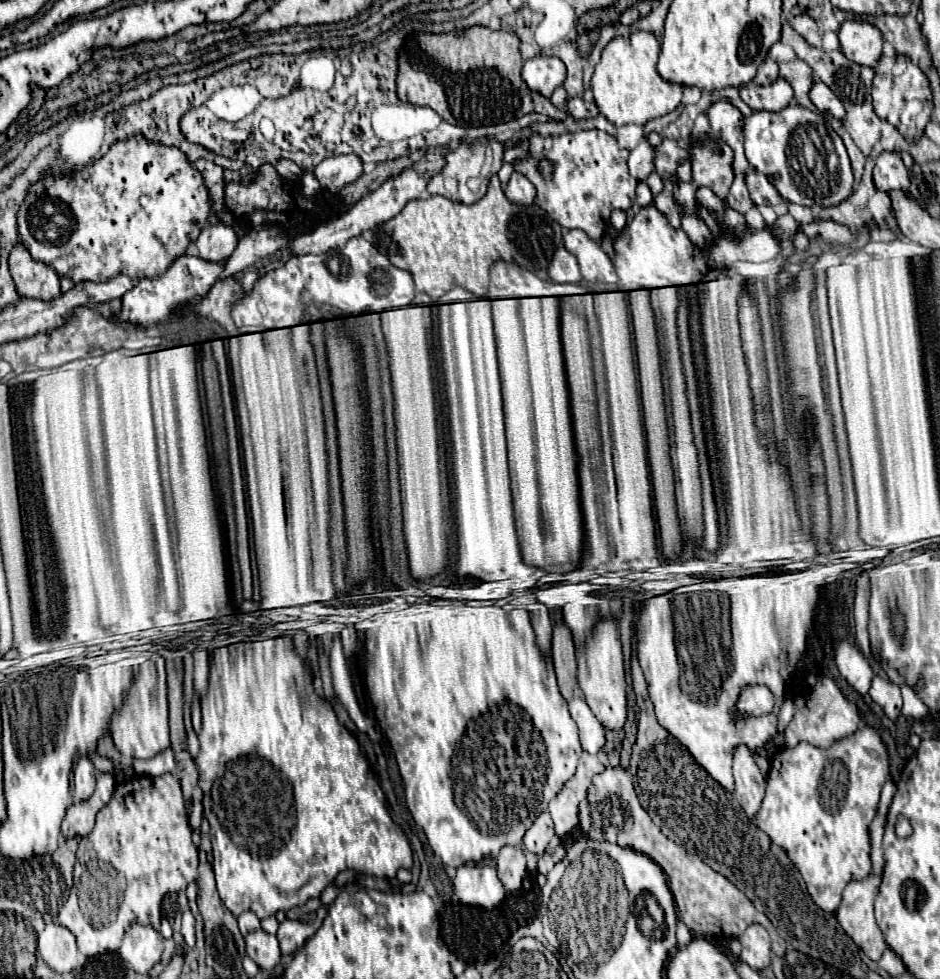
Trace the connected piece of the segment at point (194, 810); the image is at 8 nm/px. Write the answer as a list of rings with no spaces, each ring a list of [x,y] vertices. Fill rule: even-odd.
[[[192,801],[191,811],[189,813],[189,825],[195,830],[199,829],[203,820],[203,805],[199,801]]]

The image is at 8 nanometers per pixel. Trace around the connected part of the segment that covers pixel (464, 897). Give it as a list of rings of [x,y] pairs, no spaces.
[[[489,865],[459,867],[453,879],[453,891],[461,903],[479,905],[485,909],[493,909],[505,897],[505,889],[497,879],[497,869]]]

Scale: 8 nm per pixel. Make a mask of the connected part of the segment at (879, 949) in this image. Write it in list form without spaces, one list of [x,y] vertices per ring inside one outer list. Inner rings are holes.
[[[865,877],[861,881],[849,881],[843,891],[841,905],[837,909],[837,921],[845,933],[863,949],[863,953],[879,961],[887,943],[873,917],[873,901],[877,897],[881,877]]]

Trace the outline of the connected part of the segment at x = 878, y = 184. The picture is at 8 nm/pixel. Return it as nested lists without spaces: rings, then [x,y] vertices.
[[[881,153],[877,157],[875,169],[873,169],[873,183],[875,189],[889,193],[889,191],[903,191],[907,193],[909,189],[909,173],[899,157],[899,153]]]

